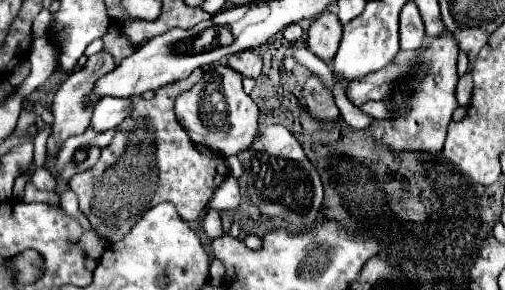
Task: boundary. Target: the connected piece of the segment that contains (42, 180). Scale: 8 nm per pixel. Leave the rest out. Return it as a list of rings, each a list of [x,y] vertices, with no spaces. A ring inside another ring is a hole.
[[[46,168],[36,170],[30,180],[34,182],[34,186],[36,186],[38,190],[56,190],[56,178],[54,178],[54,174],[48,172]]]

